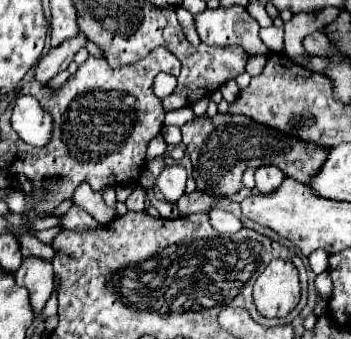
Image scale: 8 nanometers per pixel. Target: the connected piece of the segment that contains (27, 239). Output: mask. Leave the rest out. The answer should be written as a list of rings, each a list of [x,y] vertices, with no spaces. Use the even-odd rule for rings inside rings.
[[[22,232],[22,234],[18,234],[18,238],[20,238],[20,244],[22,244],[22,254],[24,254],[24,256],[32,254],[32,256],[48,258],[50,261],[54,258],[52,246],[40,242],[36,236],[32,236],[32,234],[28,234],[28,232]]]

